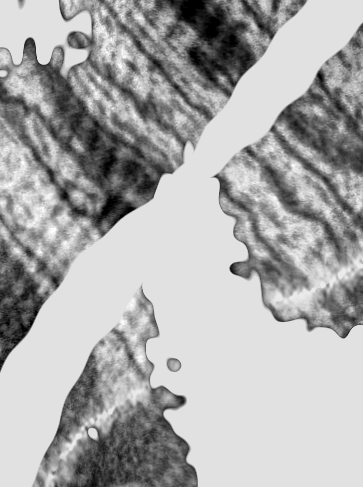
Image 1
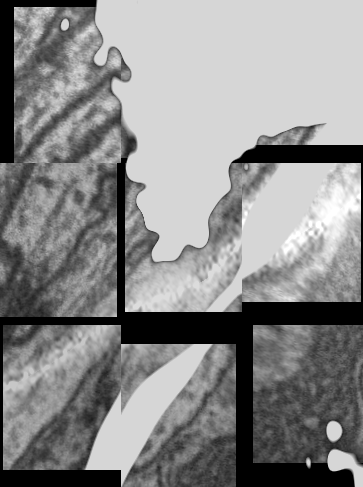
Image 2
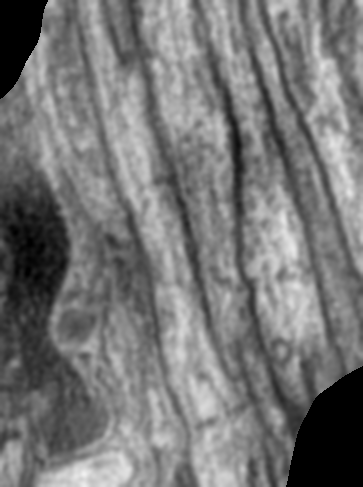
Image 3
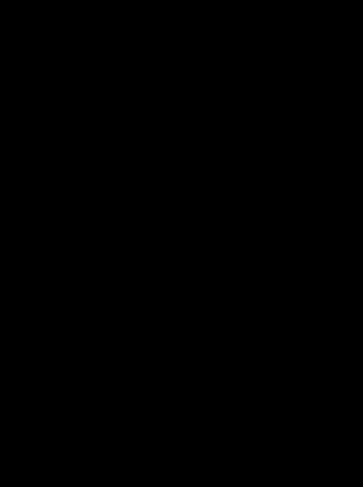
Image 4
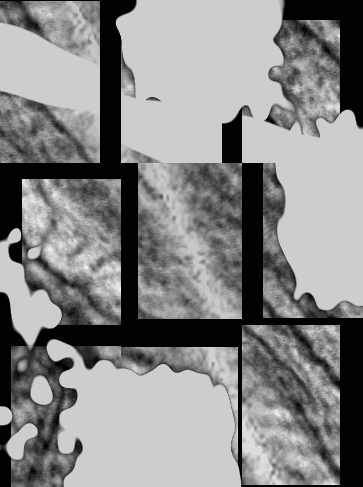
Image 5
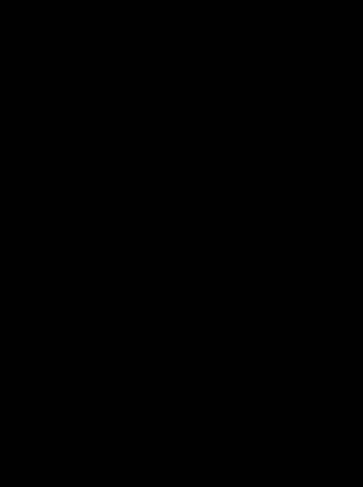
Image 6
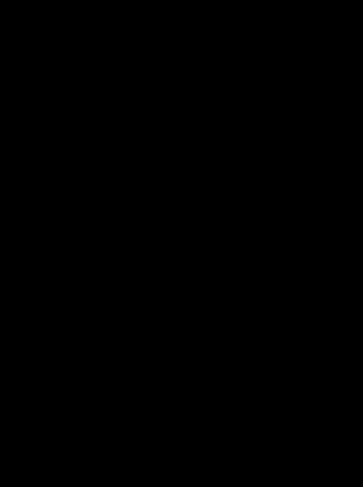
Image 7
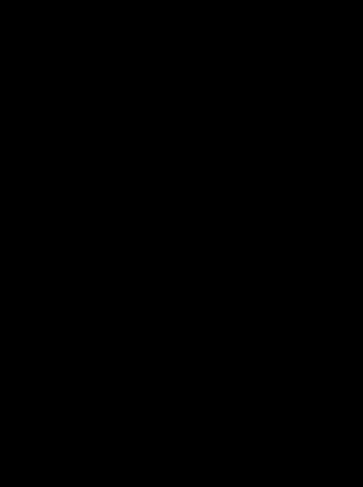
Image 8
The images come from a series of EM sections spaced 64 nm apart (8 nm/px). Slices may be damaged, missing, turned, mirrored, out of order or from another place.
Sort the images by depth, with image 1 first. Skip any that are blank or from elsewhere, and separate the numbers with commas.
1, 2, 3, 5

